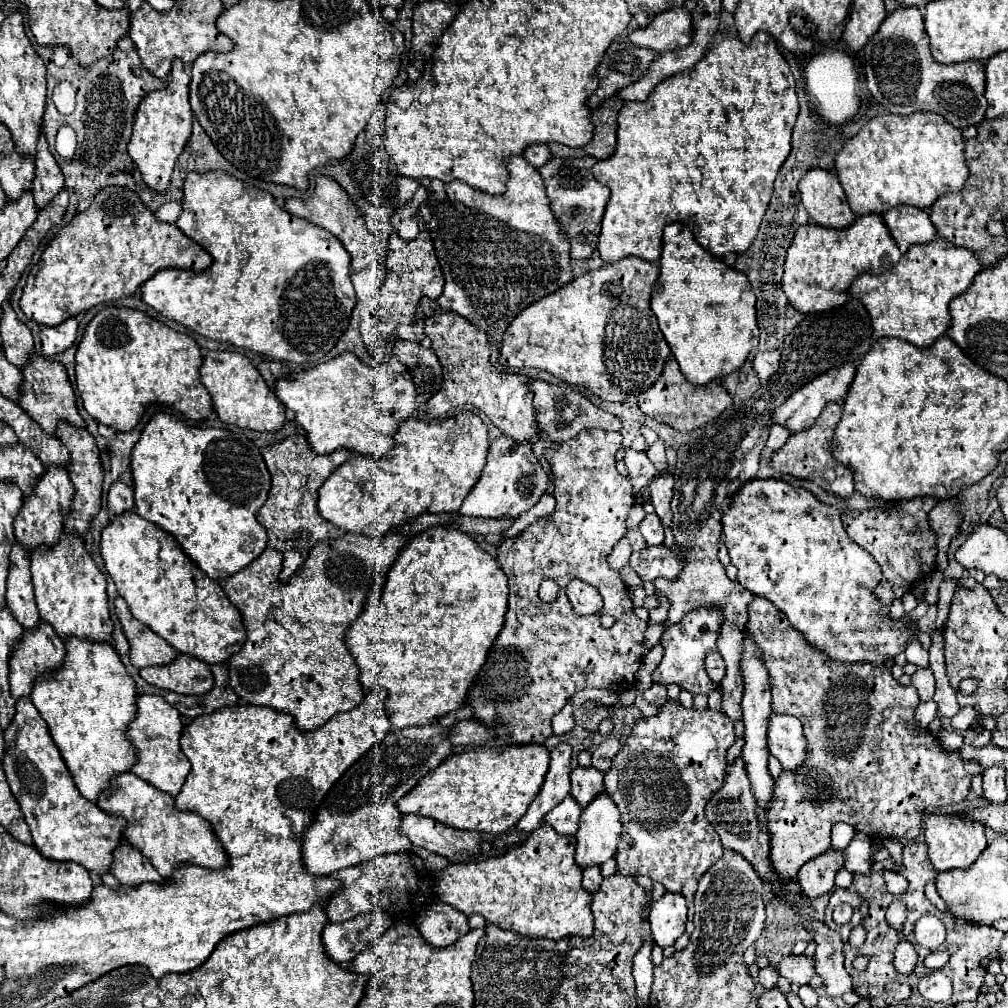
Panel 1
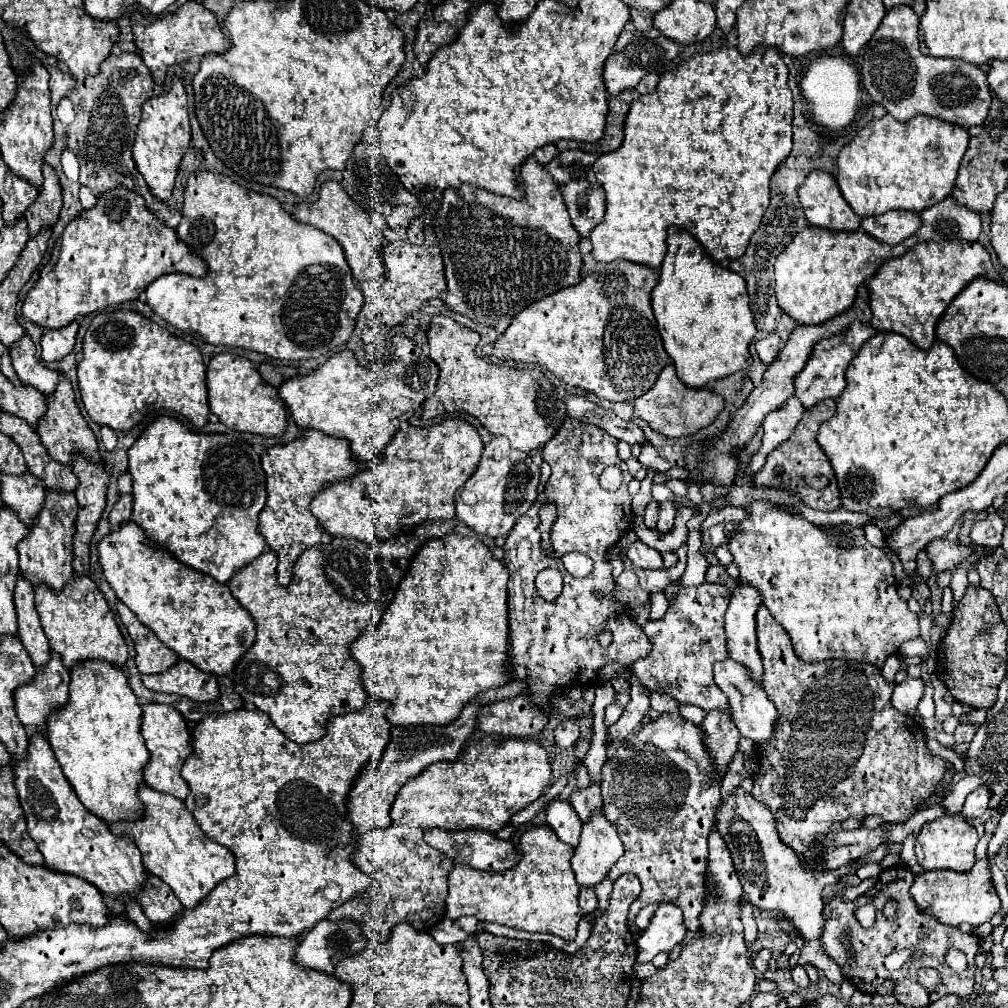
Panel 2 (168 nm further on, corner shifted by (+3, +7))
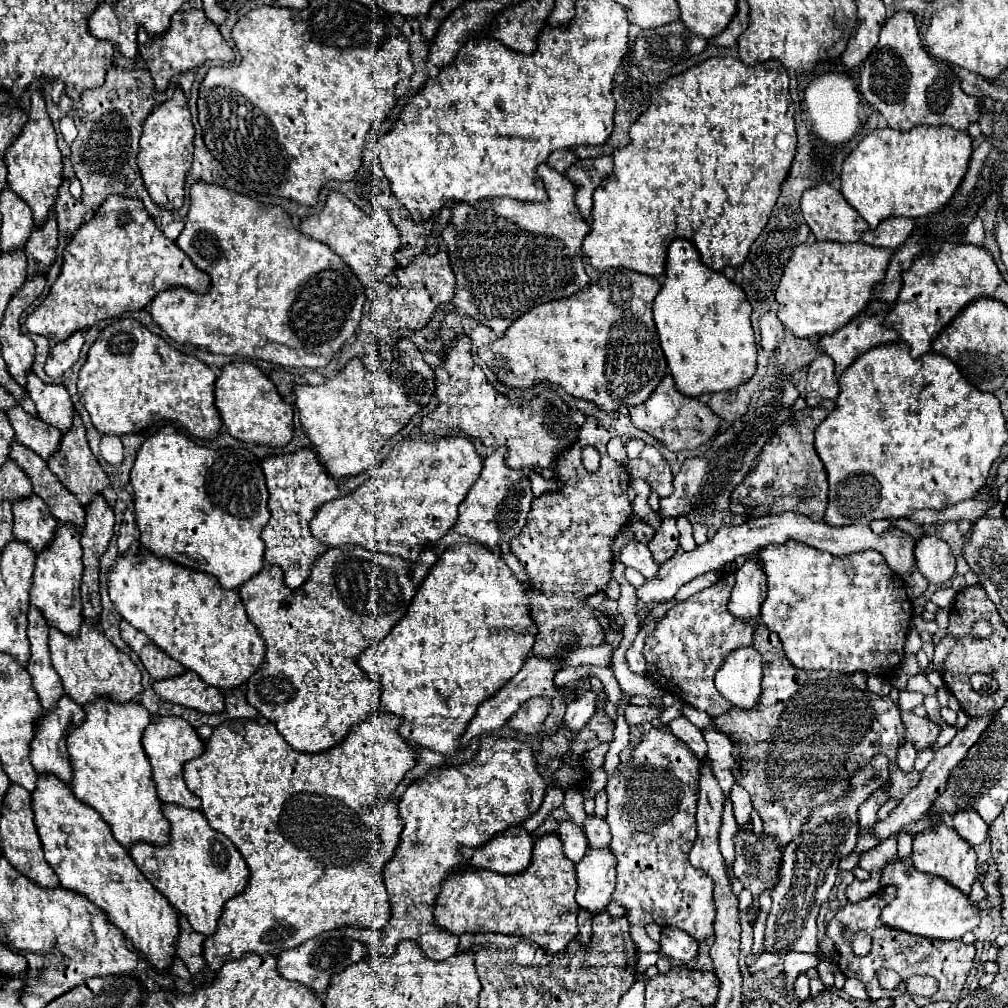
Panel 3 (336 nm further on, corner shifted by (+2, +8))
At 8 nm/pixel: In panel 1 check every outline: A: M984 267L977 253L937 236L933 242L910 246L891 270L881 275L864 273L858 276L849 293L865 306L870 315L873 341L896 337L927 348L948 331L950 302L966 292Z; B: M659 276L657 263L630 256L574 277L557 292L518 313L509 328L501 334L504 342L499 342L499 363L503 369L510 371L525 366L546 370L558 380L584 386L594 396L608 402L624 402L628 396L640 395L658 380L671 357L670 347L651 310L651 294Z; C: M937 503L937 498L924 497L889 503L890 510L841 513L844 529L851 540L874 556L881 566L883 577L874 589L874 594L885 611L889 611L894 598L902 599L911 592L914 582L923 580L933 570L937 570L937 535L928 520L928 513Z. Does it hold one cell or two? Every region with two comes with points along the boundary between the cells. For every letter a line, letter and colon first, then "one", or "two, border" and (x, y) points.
A: one
B: one
C: one

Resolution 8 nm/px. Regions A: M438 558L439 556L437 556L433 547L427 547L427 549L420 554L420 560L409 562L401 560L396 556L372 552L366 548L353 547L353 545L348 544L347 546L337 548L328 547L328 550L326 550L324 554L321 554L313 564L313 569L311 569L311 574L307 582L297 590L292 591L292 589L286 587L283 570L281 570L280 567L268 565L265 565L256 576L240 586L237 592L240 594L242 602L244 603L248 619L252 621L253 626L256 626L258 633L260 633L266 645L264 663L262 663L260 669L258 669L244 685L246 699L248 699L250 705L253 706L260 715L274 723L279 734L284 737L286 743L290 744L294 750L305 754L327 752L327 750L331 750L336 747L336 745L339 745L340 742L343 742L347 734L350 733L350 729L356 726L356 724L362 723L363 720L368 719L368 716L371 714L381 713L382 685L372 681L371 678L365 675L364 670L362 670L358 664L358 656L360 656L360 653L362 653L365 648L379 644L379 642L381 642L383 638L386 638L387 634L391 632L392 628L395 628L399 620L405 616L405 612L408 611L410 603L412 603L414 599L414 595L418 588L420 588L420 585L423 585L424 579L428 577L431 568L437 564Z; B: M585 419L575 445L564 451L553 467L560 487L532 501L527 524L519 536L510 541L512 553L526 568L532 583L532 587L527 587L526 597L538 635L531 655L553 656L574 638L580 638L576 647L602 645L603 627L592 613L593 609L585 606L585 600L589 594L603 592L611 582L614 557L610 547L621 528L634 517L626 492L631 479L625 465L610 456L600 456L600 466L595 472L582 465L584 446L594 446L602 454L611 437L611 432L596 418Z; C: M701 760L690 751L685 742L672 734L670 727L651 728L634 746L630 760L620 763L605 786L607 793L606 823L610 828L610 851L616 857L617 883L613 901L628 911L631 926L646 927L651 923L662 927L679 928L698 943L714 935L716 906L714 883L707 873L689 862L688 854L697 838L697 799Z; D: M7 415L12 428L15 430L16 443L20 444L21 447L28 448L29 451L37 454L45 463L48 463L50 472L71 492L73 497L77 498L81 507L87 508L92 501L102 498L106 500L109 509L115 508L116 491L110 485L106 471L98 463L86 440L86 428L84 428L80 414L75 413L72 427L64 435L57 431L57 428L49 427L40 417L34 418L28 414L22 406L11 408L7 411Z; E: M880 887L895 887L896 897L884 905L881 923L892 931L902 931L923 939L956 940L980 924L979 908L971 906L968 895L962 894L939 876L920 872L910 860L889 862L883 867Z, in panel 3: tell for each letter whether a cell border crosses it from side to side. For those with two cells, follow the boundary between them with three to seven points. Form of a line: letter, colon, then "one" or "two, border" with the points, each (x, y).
A: one
B: one
C: one
D: two, border (63, 435), (58, 449), (46, 462)
E: one

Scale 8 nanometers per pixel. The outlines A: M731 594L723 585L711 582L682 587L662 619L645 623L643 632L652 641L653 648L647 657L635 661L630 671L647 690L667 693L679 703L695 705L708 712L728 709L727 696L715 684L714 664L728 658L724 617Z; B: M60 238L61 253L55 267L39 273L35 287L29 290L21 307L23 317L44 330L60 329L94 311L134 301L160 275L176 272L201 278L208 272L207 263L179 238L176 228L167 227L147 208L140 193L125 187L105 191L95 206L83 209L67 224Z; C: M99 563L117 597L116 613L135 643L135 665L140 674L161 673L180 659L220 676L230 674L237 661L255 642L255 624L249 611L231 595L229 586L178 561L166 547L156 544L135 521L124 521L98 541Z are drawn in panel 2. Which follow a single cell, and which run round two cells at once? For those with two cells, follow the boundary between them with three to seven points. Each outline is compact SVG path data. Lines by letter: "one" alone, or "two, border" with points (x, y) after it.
A: one
B: one
C: two, border (118, 600), (149, 628), (180, 657)

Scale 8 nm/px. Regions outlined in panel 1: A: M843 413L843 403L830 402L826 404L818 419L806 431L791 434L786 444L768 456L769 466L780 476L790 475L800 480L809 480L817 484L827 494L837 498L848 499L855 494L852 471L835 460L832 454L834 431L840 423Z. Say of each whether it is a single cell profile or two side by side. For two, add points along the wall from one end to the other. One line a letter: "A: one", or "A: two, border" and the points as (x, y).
A: one

